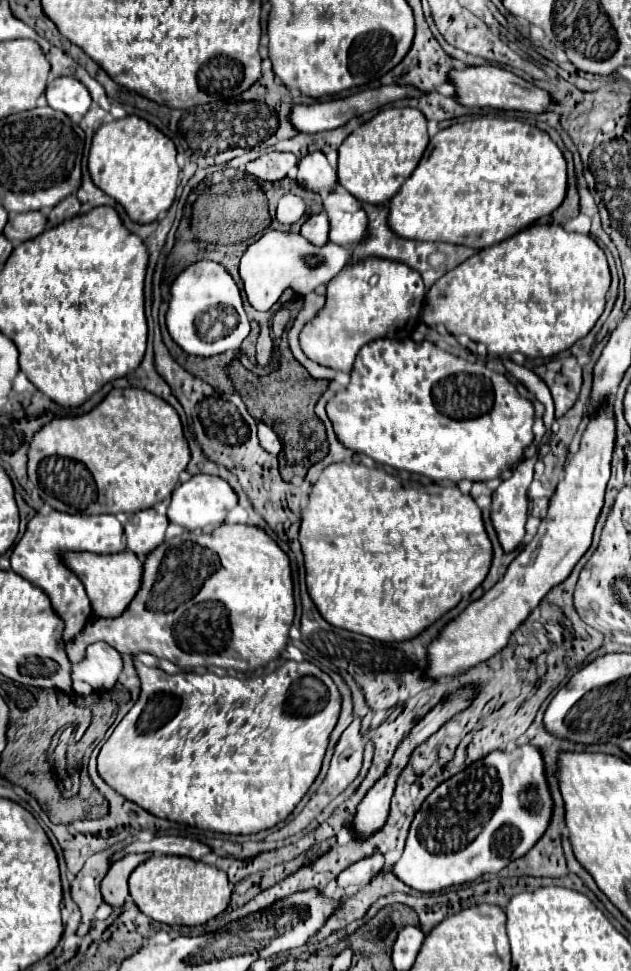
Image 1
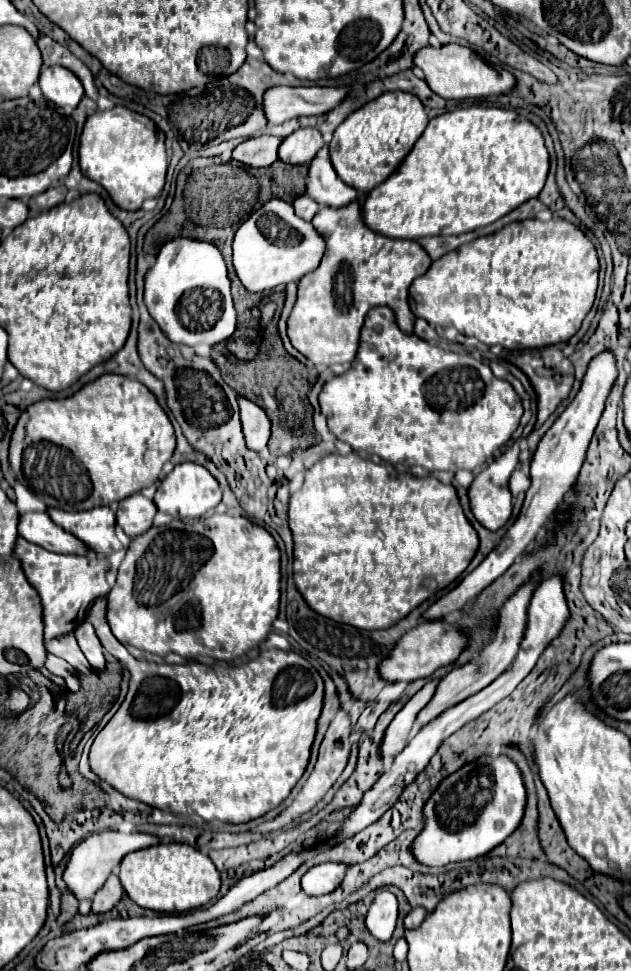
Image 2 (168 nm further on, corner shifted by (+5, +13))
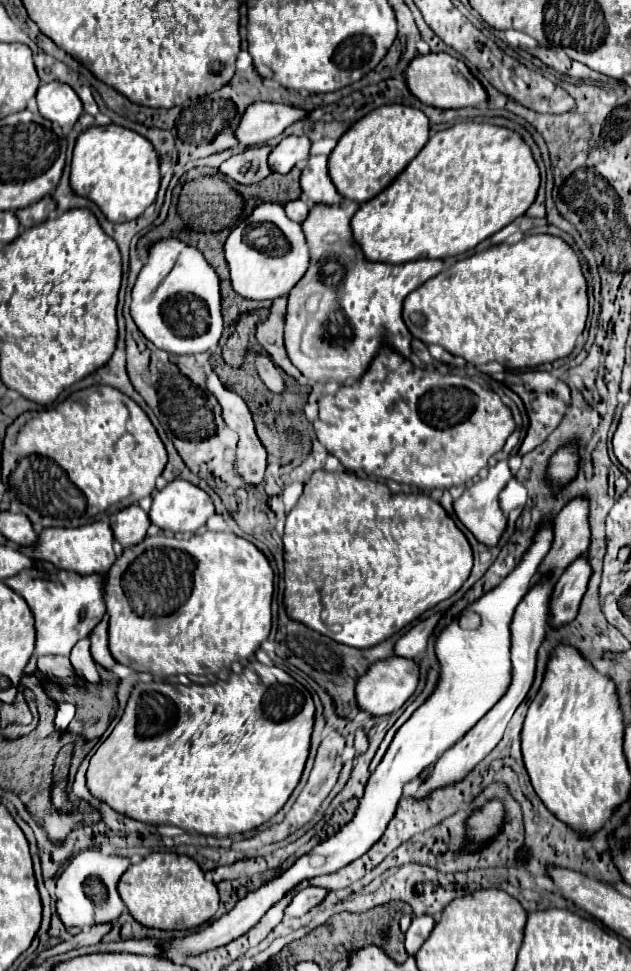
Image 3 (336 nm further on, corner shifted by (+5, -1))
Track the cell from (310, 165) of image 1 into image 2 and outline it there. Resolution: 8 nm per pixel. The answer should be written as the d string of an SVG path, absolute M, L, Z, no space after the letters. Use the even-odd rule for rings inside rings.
M300 128L282 140L278 156L286 164L310 164L322 146L322 134L316 128Z

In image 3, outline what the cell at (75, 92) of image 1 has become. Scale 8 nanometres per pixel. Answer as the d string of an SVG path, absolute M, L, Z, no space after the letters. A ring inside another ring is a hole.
M62 82L42 84L38 88L36 102L40 114L60 126L74 126L82 114L80 98L68 84Z

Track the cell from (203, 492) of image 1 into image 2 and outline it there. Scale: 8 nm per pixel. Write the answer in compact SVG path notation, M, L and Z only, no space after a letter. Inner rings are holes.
M196 462L178 464L168 476L164 476L154 496L154 504L158 506L158 510L176 518L200 518L206 512L214 510L220 500L222 500L222 490L218 480L204 466Z

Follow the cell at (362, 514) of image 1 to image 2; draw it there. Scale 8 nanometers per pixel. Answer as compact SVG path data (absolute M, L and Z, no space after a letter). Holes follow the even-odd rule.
M330 454L316 462L310 470L306 470L306 478L302 484L302 490L294 492L290 498L290 510L288 510L288 520L290 520L290 530L294 536L294 584L308 602L308 606L322 616L342 622L342 624L352 624L354 628L362 630L376 630L376 628L390 628L392 624L398 624L408 612L418 608L424 600L428 600L434 592L444 590L450 586L472 562L476 550L478 550L478 534L474 526L468 522L464 516L464 510L460 506L460 498L456 494L456 488L452 484L442 484L434 476L426 478L414 478L410 474L394 474L388 466L374 464L372 460L364 460L358 454Z

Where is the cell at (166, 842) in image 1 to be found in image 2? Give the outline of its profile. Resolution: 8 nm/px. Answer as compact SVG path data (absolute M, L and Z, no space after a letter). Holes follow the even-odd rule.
M104 830L104 832L92 834L90 838L82 840L72 850L72 856L70 856L70 860L66 864L66 870L64 870L64 882L68 884L68 888L74 892L74 896L78 900L92 898L96 894L96 890L106 882L106 878L110 876L110 872L120 864L120 860L126 854L136 852L136 850L142 850L142 848L148 848L148 846L154 846L158 842L160 842L158 836L144 834L144 832L122 834L122 832L116 832L116 830Z

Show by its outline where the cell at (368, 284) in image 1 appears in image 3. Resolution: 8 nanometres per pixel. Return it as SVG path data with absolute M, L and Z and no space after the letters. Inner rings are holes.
M310 156L300 174L300 186L314 206L302 222L306 244L310 250L310 266L288 294L284 342L292 364L310 380L334 378L344 384L348 378L358 380L374 360L374 356L388 346L402 358L410 358L410 332L402 320L404 298L436 276L442 260L412 260L404 264L368 262L356 248L354 258L346 256L342 244L350 242L350 220L358 210L358 202L344 200L336 192L328 176L328 156ZM326 234L338 236L338 242L326 242Z

